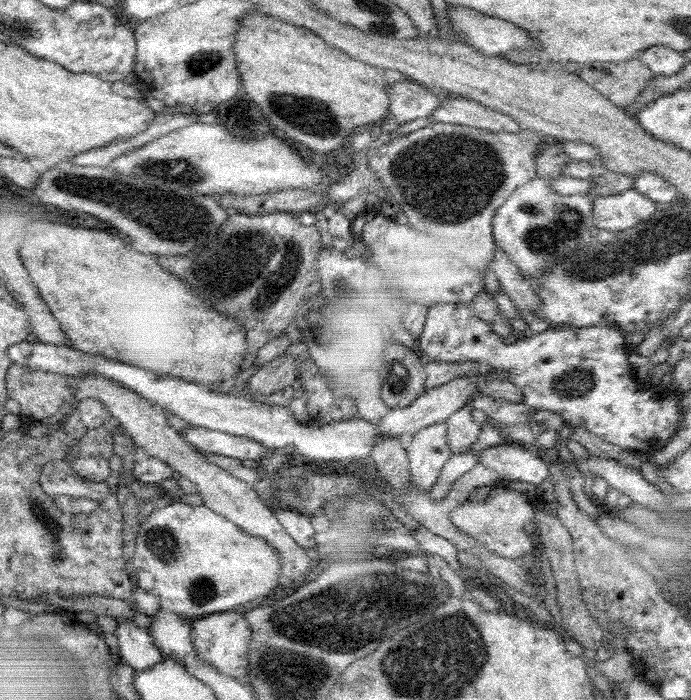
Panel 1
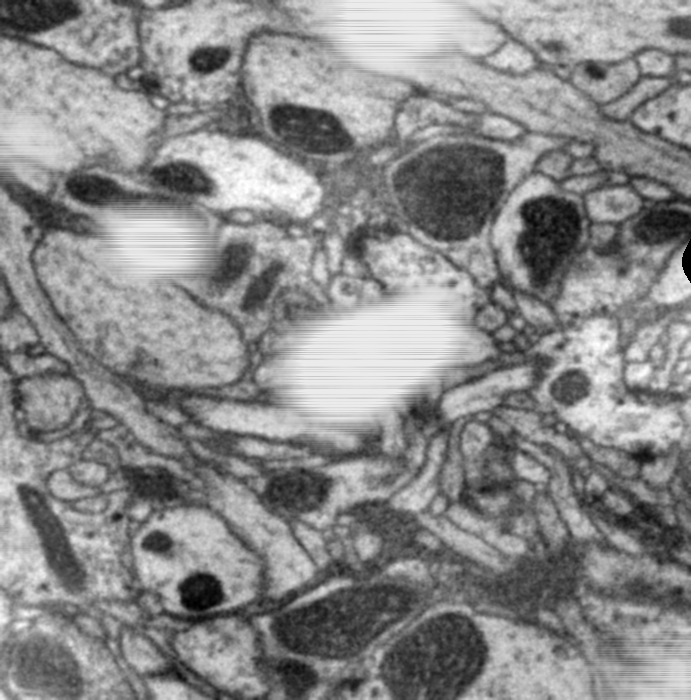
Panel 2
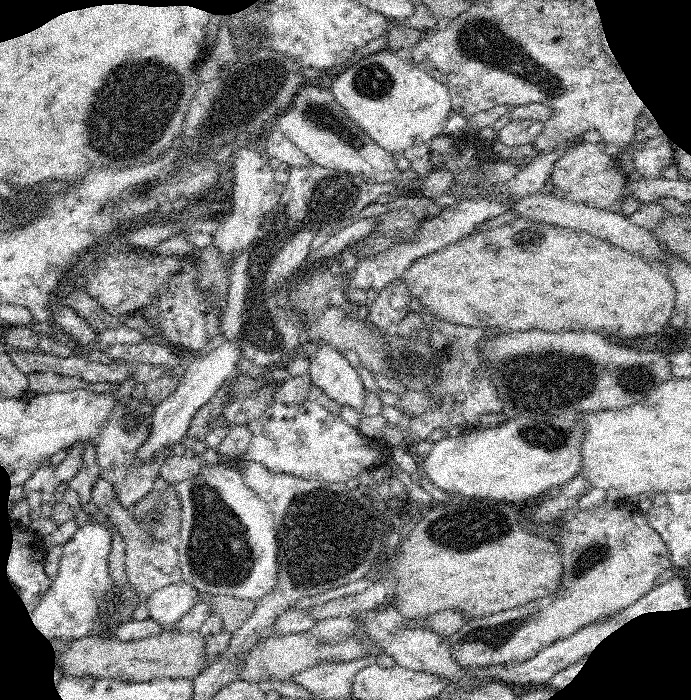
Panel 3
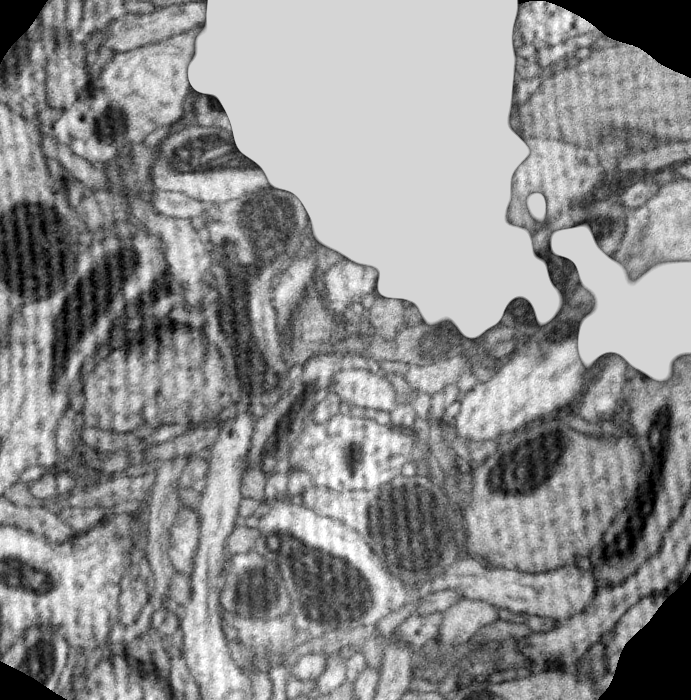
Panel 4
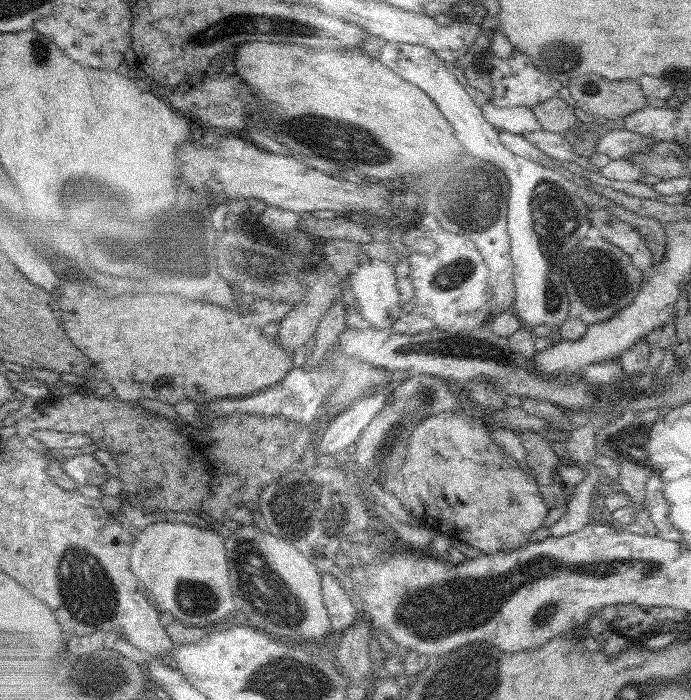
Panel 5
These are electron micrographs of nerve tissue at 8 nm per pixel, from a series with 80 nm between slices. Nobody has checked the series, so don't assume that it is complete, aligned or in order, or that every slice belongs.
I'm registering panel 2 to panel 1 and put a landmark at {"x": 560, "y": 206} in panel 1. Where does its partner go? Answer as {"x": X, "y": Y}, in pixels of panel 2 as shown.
{"x": 553, "y": 207}

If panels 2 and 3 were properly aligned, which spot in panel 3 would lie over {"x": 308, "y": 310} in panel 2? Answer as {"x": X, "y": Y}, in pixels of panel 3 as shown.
{"x": 395, "y": 363}

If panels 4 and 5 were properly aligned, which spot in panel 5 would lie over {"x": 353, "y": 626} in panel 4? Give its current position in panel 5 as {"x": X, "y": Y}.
{"x": 568, "y": 184}

